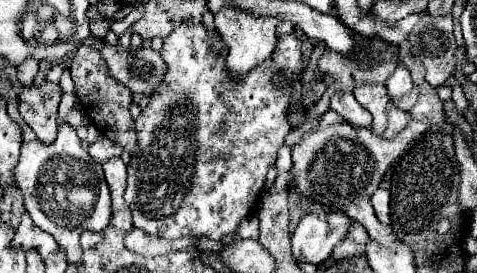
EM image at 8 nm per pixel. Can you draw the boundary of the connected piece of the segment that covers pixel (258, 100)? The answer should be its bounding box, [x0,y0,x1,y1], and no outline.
[125,25,303,241]

